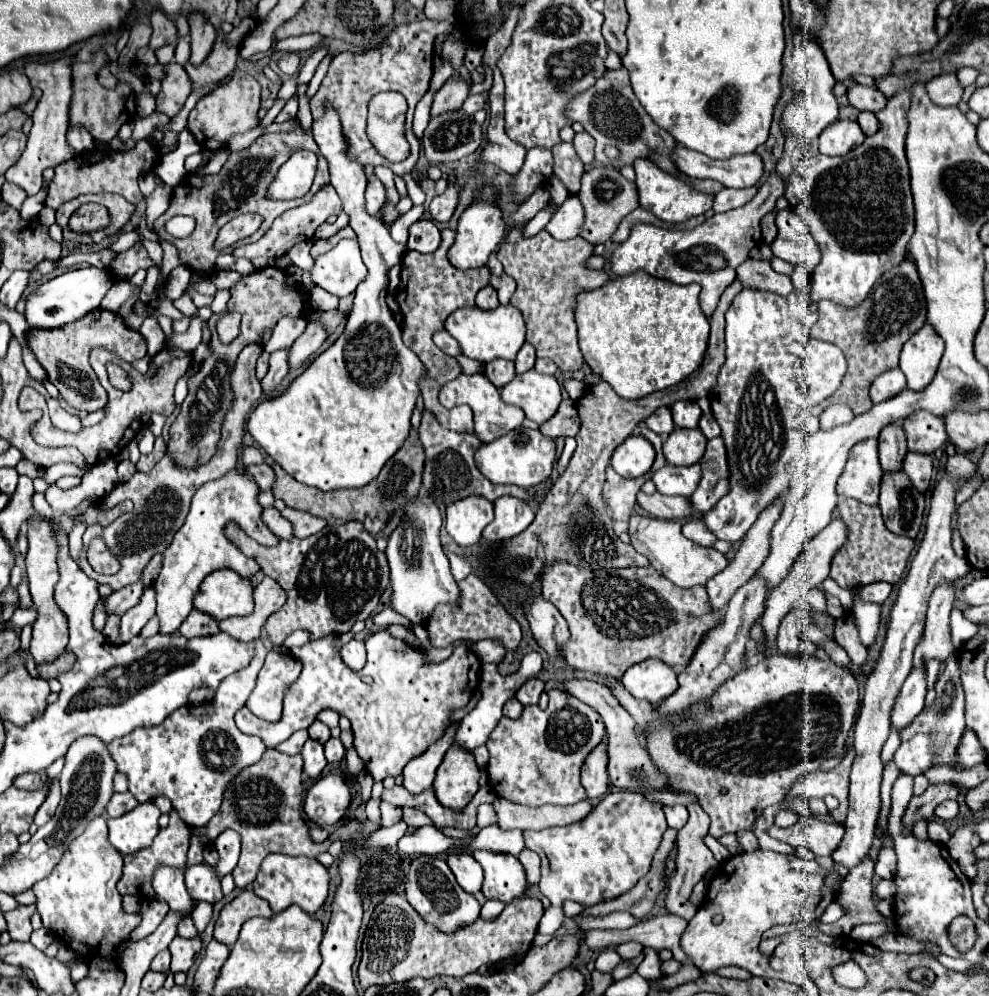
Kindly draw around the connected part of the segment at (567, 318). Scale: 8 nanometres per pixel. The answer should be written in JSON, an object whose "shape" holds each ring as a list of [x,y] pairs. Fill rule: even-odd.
{"shape":[[[512,226],[506,230],[506,238],[500,244],[498,260],[504,264],[504,272],[510,274],[518,288],[510,300],[526,322],[526,342],[536,348],[538,358],[550,358],[562,372],[576,372],[582,368],[584,358],[576,340],[576,324],[572,316],[572,296],[576,290],[600,288],[608,282],[606,270],[586,268],[586,260],[594,254],[594,244],[584,238],[572,238],[566,242],[556,240],[546,230],[526,238],[524,228]]]}

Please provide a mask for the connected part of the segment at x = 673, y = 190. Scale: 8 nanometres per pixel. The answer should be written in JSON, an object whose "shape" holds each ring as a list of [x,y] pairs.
{"shape":[[[636,160],[634,162],[634,170],[636,170],[636,188],[638,188],[638,198],[640,198],[640,206],[648,212],[652,212],[656,218],[670,222],[670,224],[682,224],[686,220],[690,220],[692,216],[704,214],[706,210],[712,208],[712,196],[708,194],[700,194],[696,192],[690,184],[678,180],[676,176],[666,174],[664,170],[660,170],[658,166],[654,166],[648,160]]]}

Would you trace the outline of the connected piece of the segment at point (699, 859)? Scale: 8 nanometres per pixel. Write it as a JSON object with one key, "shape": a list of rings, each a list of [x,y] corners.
{"shape":[[[690,804],[688,812],[690,812],[690,818],[688,818],[686,826],[678,832],[678,842],[676,842],[676,848],[678,848],[676,866],[678,868],[676,868],[676,874],[668,882],[668,896],[666,896],[666,908],[668,908],[668,912],[672,912],[672,914],[676,914],[676,916],[680,916],[684,920],[690,920],[696,914],[696,910],[698,910],[696,906],[692,906],[688,902],[692,886],[706,874],[706,870],[718,866],[718,860],[714,858],[714,854],[704,844],[704,836],[708,834],[708,828],[710,828],[708,814],[698,804]]]}

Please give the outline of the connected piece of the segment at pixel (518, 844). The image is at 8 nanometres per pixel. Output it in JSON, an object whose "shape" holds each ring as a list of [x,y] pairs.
{"shape":[[[488,826],[476,834],[476,838],[462,846],[462,850],[494,850],[494,852],[510,852],[518,856],[524,848],[522,830],[502,830],[498,826]]]}

